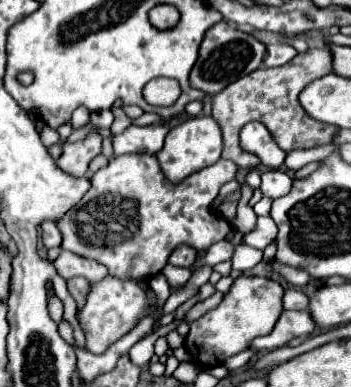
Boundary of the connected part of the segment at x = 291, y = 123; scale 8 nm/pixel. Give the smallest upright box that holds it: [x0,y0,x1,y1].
[211,48,335,169]

